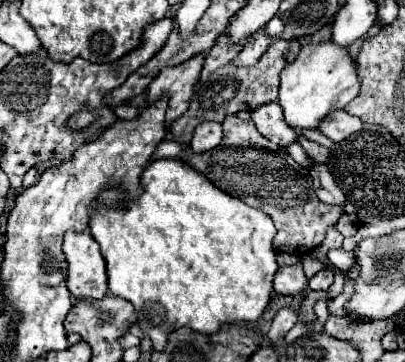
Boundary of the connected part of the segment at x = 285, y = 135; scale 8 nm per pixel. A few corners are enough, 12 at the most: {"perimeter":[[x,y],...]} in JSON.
{"perimeter":[[267,102],[251,110],[265,138],[281,148],[297,140],[285,126],[281,106]]}

